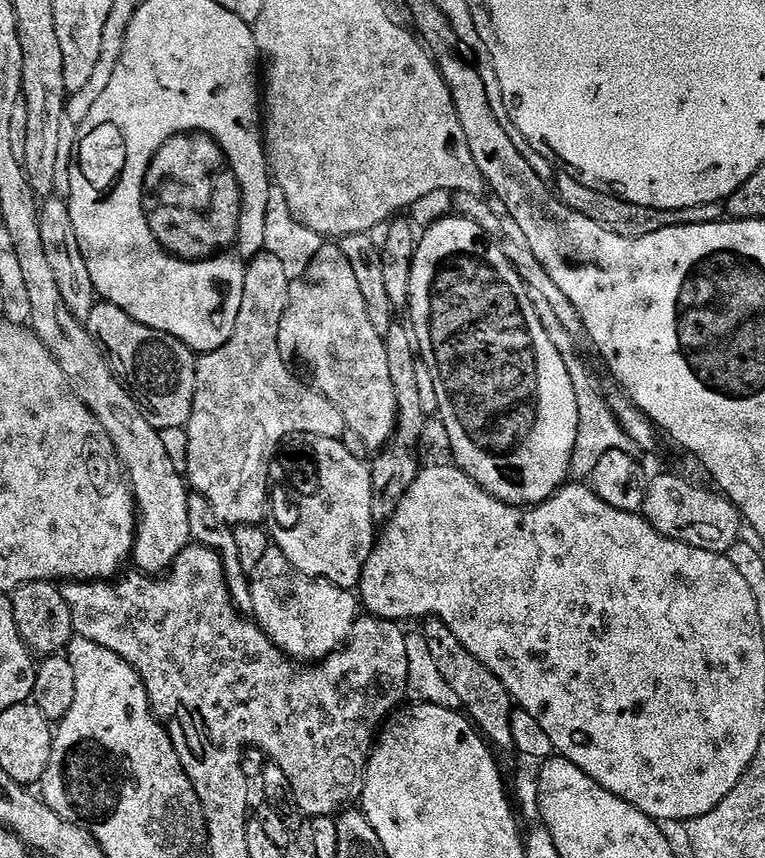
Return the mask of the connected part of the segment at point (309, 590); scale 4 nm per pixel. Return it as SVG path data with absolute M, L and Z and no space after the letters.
M275 546L266 550L250 579L251 615L287 656L297 662L319 662L344 647L358 619L355 591L339 588L326 580L303 576Z

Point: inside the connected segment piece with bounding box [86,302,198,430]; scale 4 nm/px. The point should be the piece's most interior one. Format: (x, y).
(159, 370)

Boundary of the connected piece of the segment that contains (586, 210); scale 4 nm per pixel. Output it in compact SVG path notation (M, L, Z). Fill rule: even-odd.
M560 170L557 173L554 188L558 193L558 199L565 206L586 218L590 218L590 222L598 222L598 226L602 226L627 240L637 240L646 234L654 234L657 230L658 222L666 222L667 227L673 228L679 224L715 224L722 216L720 204L690 206L682 210L654 210L650 206L638 206L634 202L621 200L619 196L611 196L609 192L599 192L590 186L582 186L582 182L574 179L569 172Z

